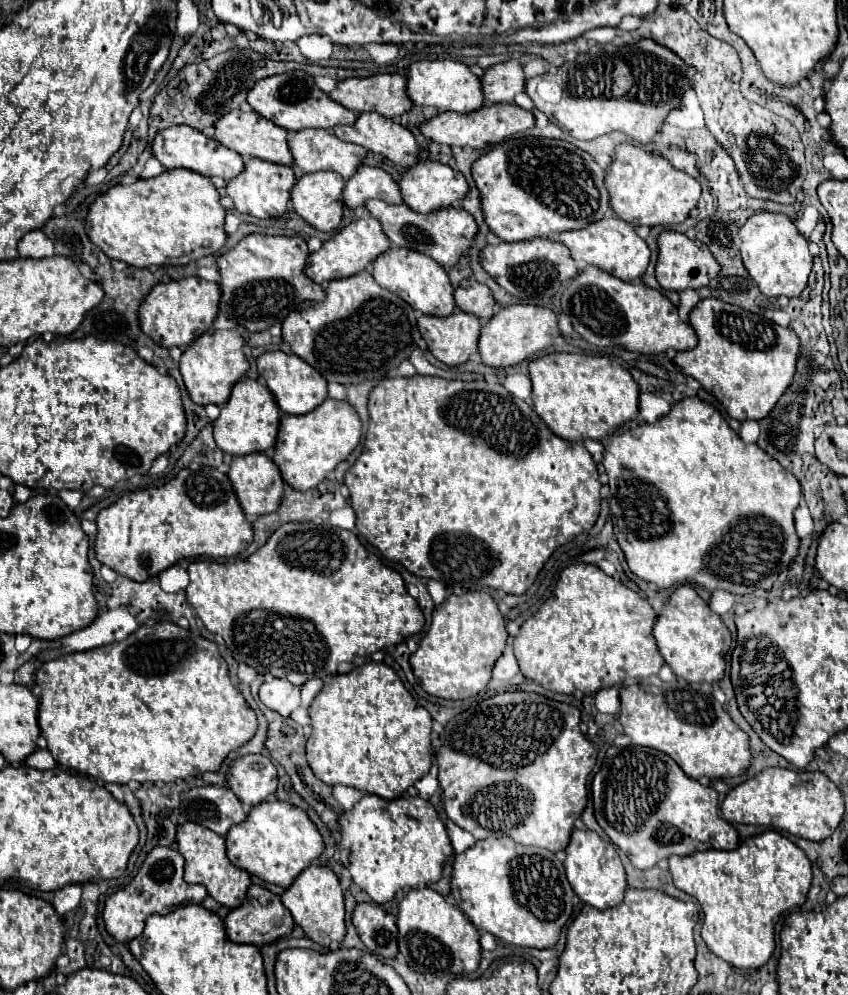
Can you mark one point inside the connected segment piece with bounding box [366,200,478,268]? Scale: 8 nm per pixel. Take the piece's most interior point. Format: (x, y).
(446, 235)

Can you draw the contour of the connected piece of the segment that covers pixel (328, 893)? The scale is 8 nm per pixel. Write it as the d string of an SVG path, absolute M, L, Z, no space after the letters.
M318 864L308 866L292 882L292 886L288 886L284 890L280 900L290 910L294 922L304 930L304 934L312 942L320 944L322 948L330 948L330 944L340 942L344 938L344 934L346 934L346 926L344 926L344 894L342 894L342 888L340 888L340 882L338 882L336 874L330 868L318 866Z

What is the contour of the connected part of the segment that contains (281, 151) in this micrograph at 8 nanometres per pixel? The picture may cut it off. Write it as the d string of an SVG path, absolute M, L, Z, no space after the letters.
M234 110L234 112L226 112L226 116L222 116L214 122L214 140L218 140L222 146L238 152L244 158L254 156L254 158L262 158L266 162L278 162L284 166L292 166L294 160L288 150L286 136L288 136L288 132L284 128L276 126L270 120L264 120L256 112Z

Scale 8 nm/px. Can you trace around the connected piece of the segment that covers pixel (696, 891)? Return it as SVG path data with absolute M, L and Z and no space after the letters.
M776 830L746 838L736 850L706 850L668 858L672 882L694 896L704 912L702 940L734 968L760 968L774 952L774 924L784 910L802 906L812 882L806 854Z

